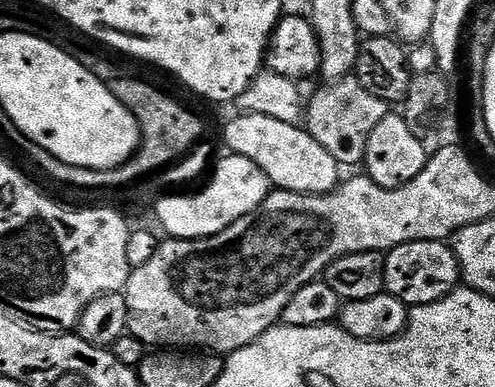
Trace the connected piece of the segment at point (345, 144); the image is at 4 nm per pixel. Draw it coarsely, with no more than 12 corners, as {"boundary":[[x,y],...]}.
{"boundary":[[324,83],[302,117],[340,167],[363,162],[389,102]]}

